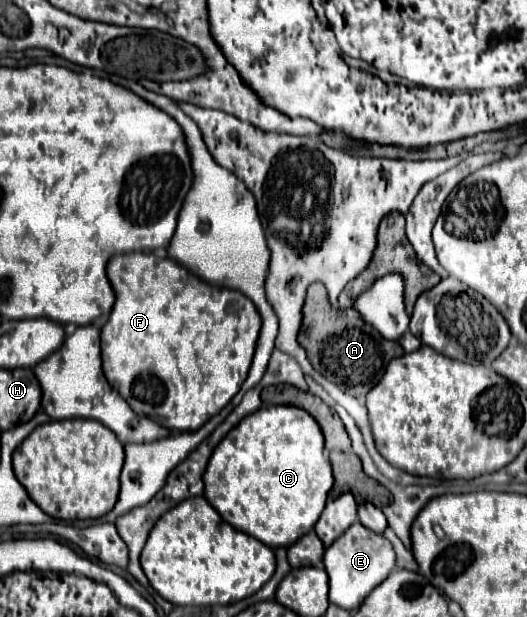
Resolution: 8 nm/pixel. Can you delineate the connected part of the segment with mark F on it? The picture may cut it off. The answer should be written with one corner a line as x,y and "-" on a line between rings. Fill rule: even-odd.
147,252
113,256
107,262
107,278
115,290
113,310
101,328
103,374
107,382
121,394
121,398
131,406
135,414
147,416
163,428
201,428
241,390
241,384
247,378
255,342
261,330
261,316
257,308
240,292
209,285
179,266
175,260
161,260
-
241,301
242,310
227,310
231,304
235,304
235,308
241,306
-
195,336
205,338
205,348
199,344
199,352
195,352

